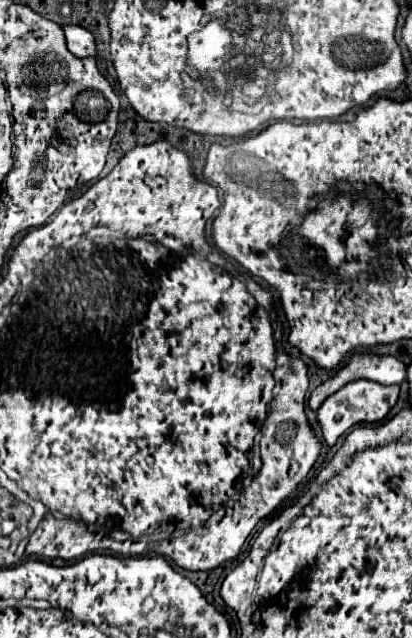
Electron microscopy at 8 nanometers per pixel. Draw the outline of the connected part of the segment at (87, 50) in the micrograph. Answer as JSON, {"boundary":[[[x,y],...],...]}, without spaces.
{"boundary":[[[65,25],[65,27],[63,27],[63,33],[65,33],[67,49],[69,49],[75,57],[83,59],[83,57],[95,55],[95,39],[93,39],[93,35],[89,33],[89,29],[79,27],[79,25]]]}

